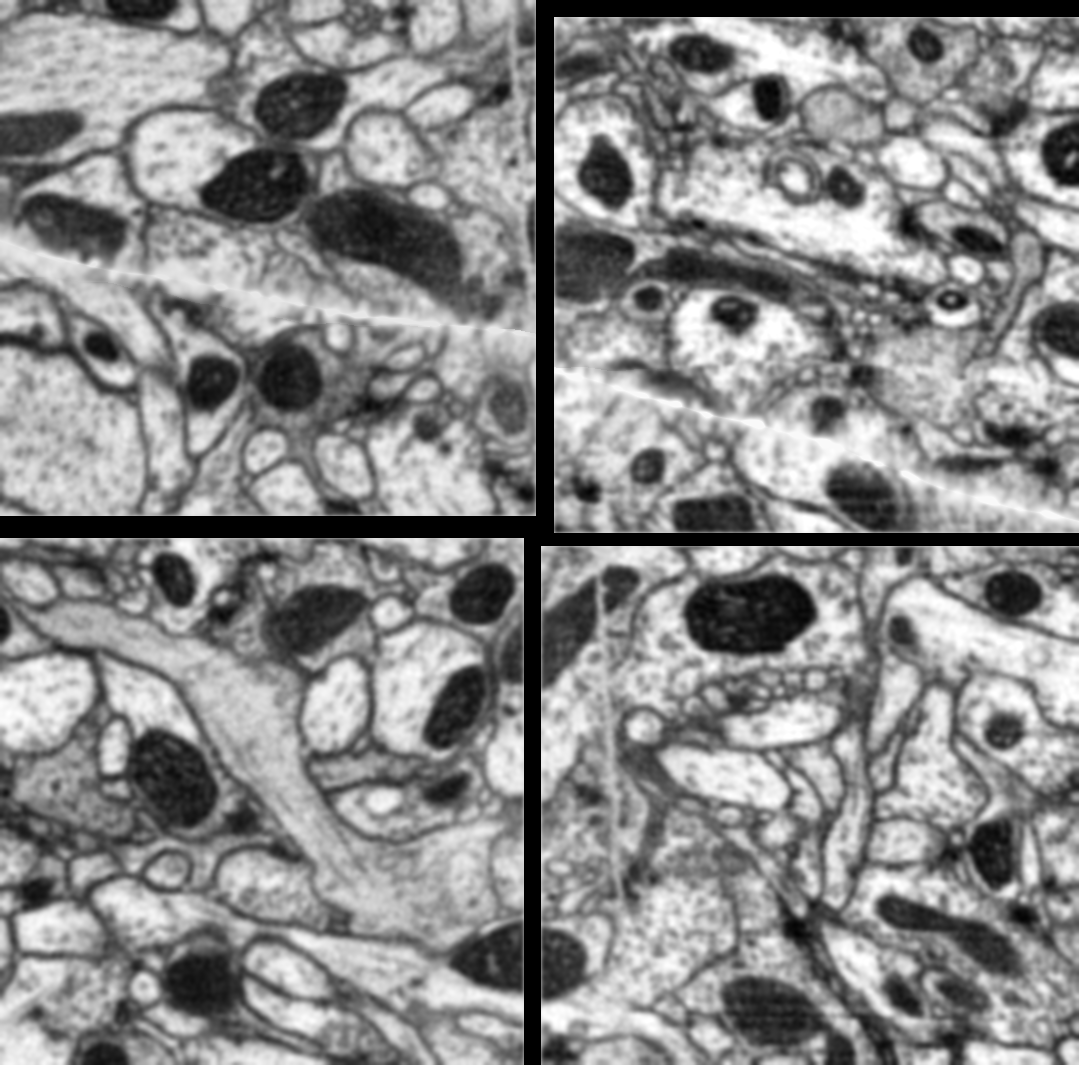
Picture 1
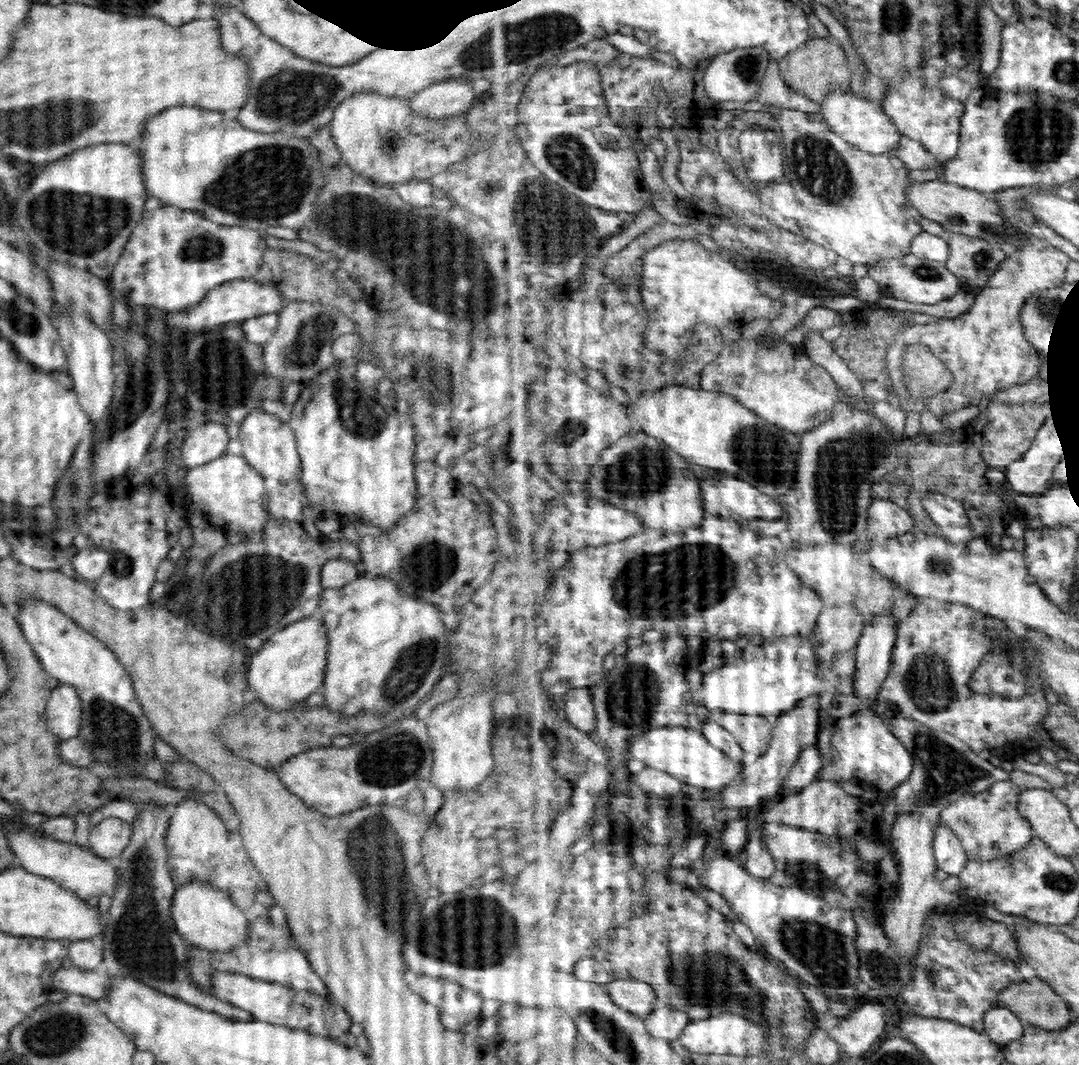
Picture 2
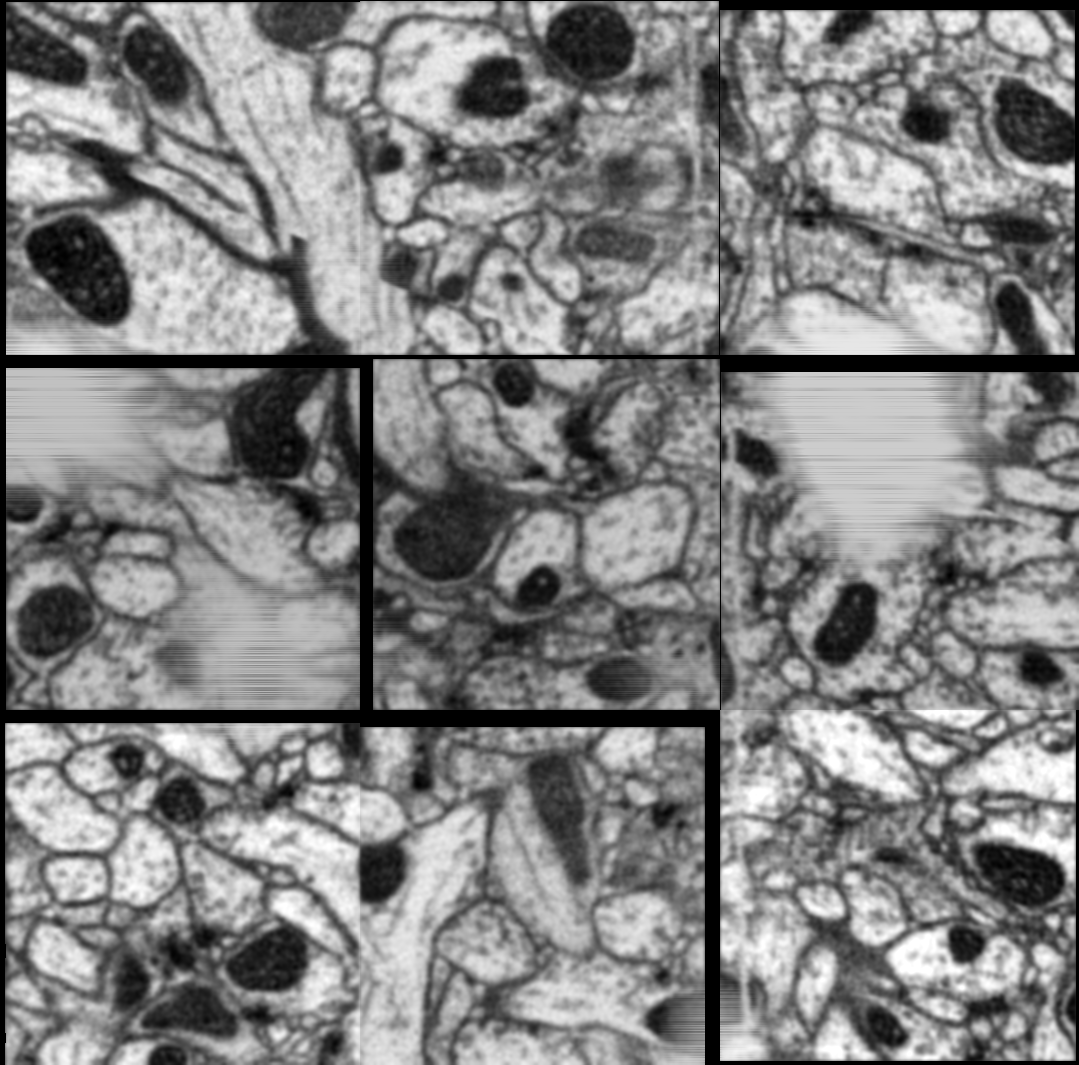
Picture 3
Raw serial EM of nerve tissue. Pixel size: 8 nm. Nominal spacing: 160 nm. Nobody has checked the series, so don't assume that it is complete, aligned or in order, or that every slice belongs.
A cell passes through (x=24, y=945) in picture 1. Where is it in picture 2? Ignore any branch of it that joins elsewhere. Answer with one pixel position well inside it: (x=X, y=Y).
(x=12, y=901)

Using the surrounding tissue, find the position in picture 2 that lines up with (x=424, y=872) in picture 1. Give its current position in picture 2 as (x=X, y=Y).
(x=365, y=844)

